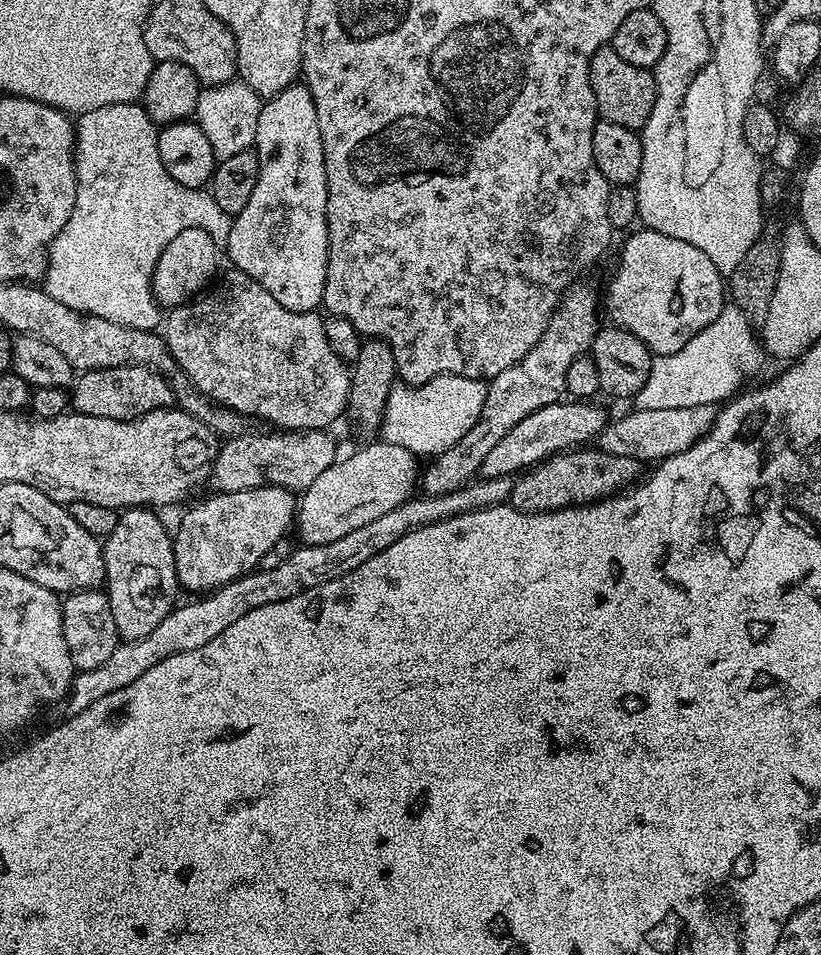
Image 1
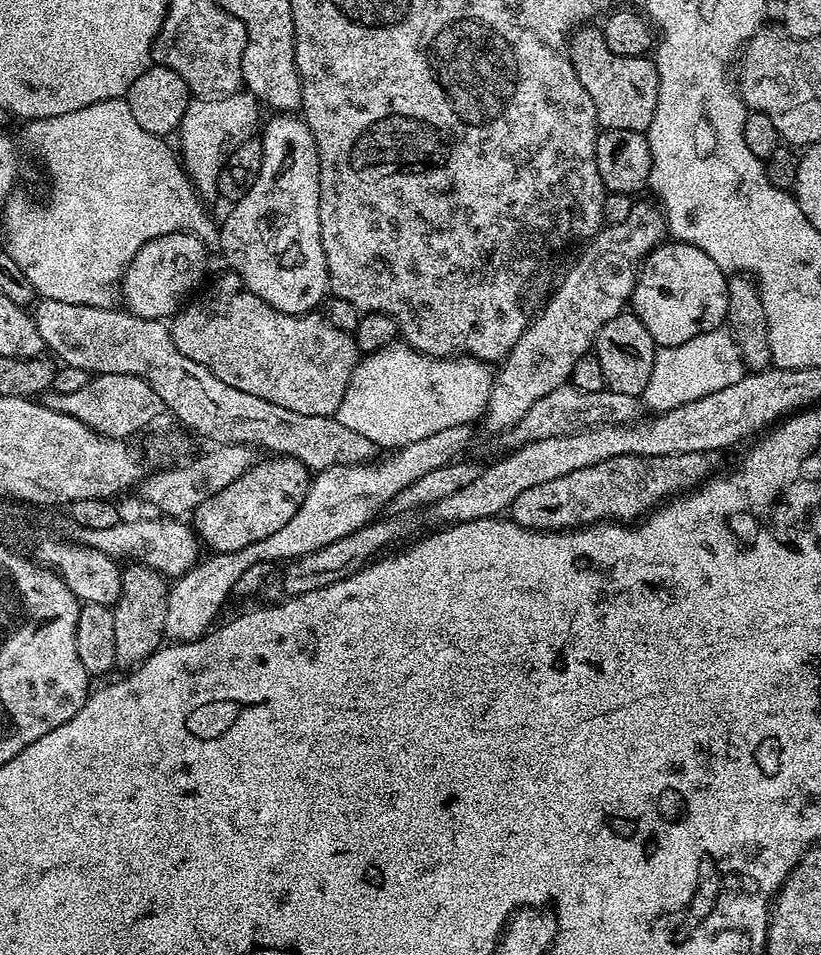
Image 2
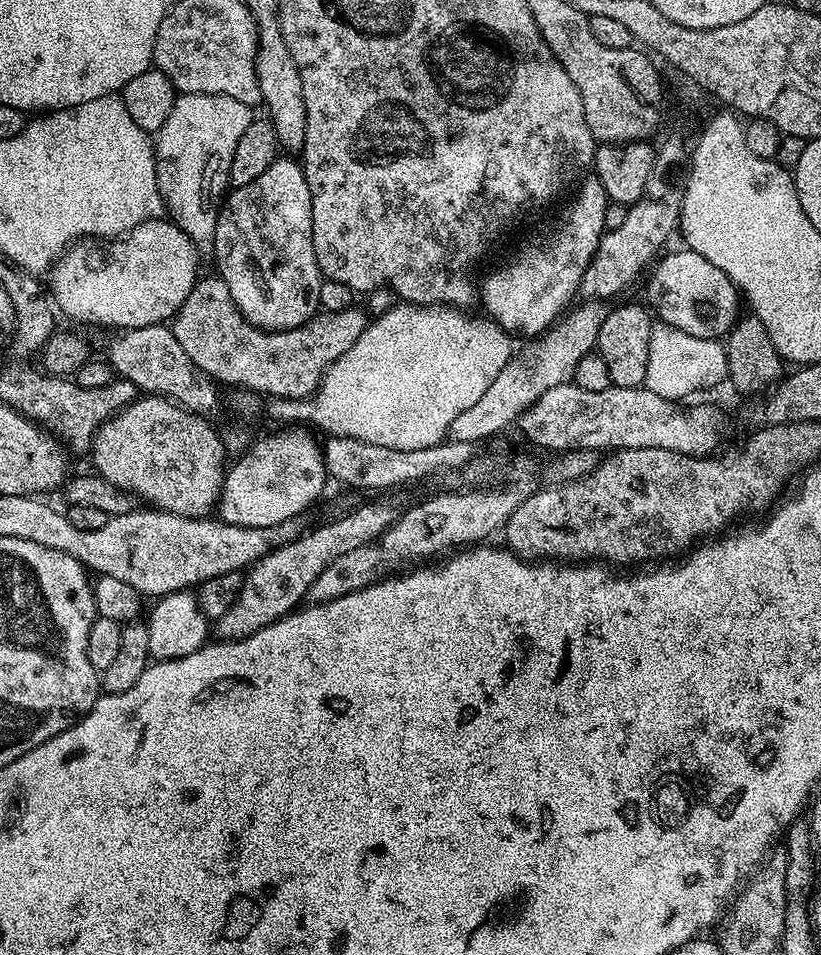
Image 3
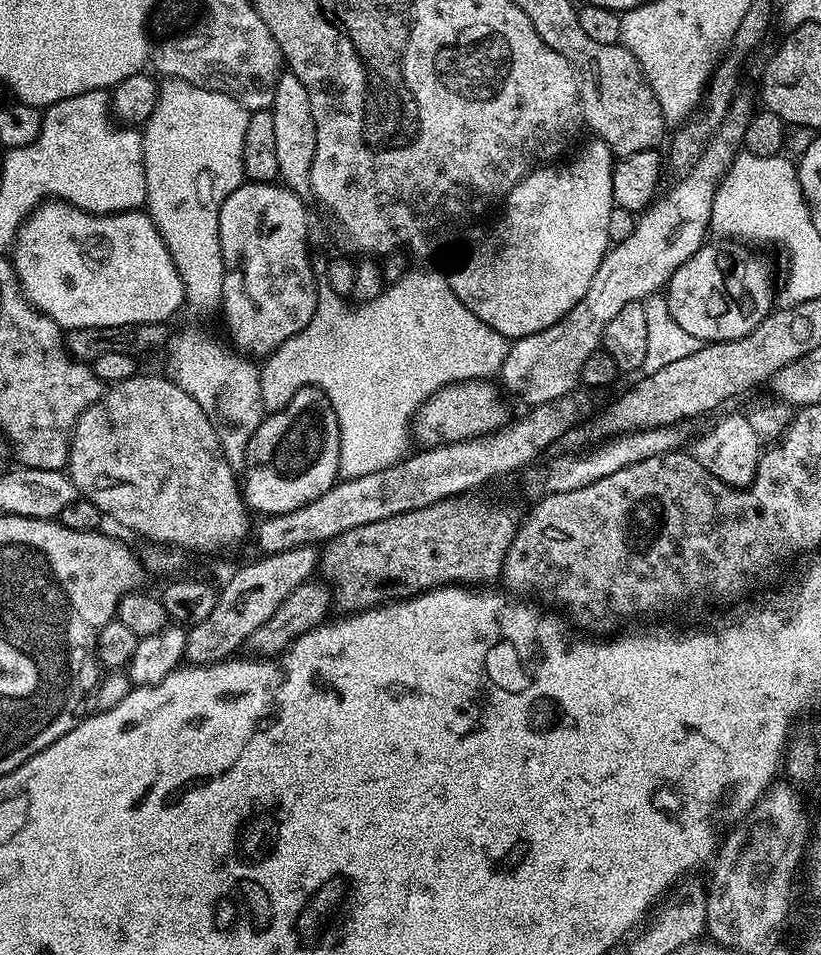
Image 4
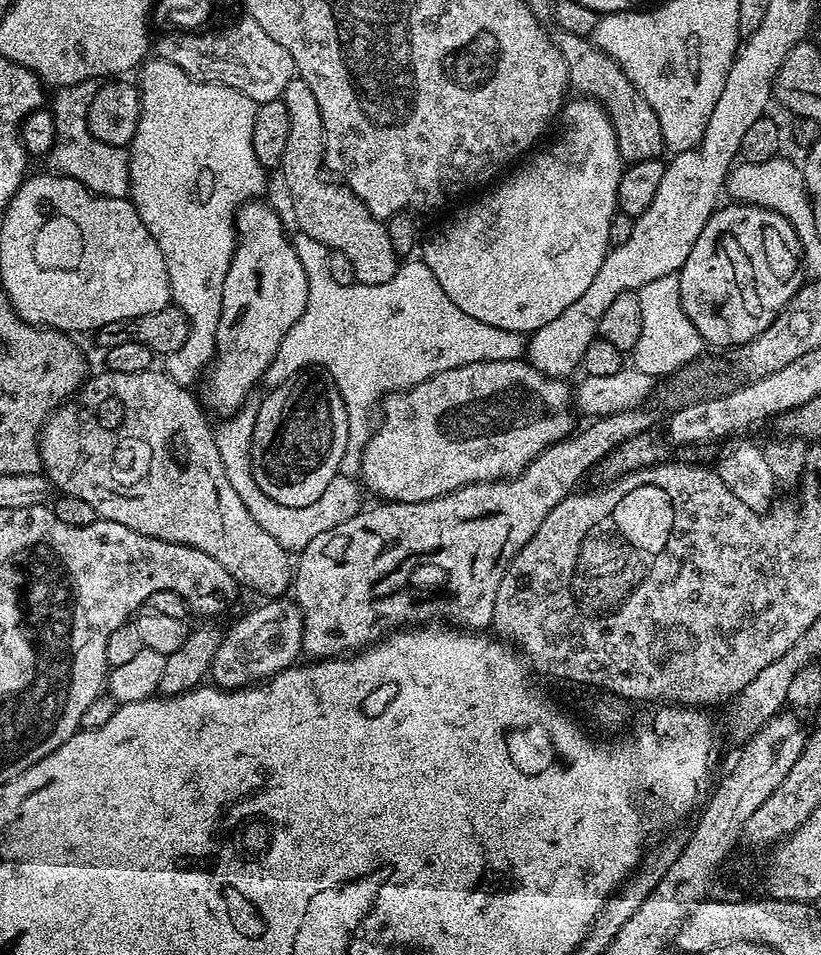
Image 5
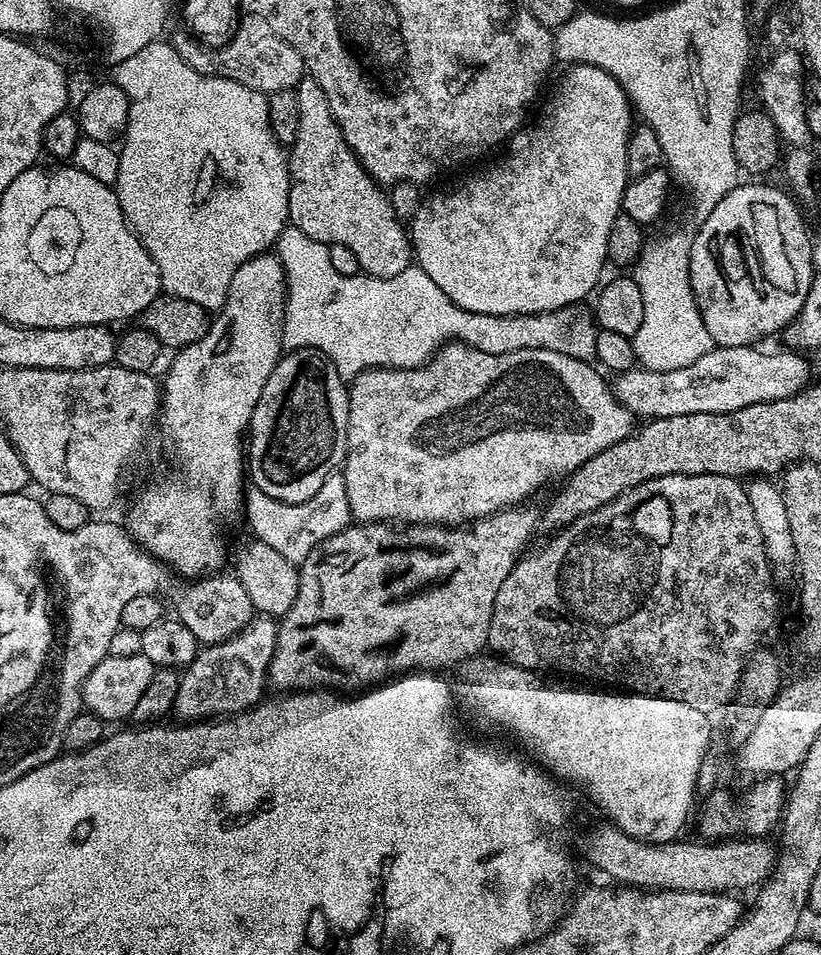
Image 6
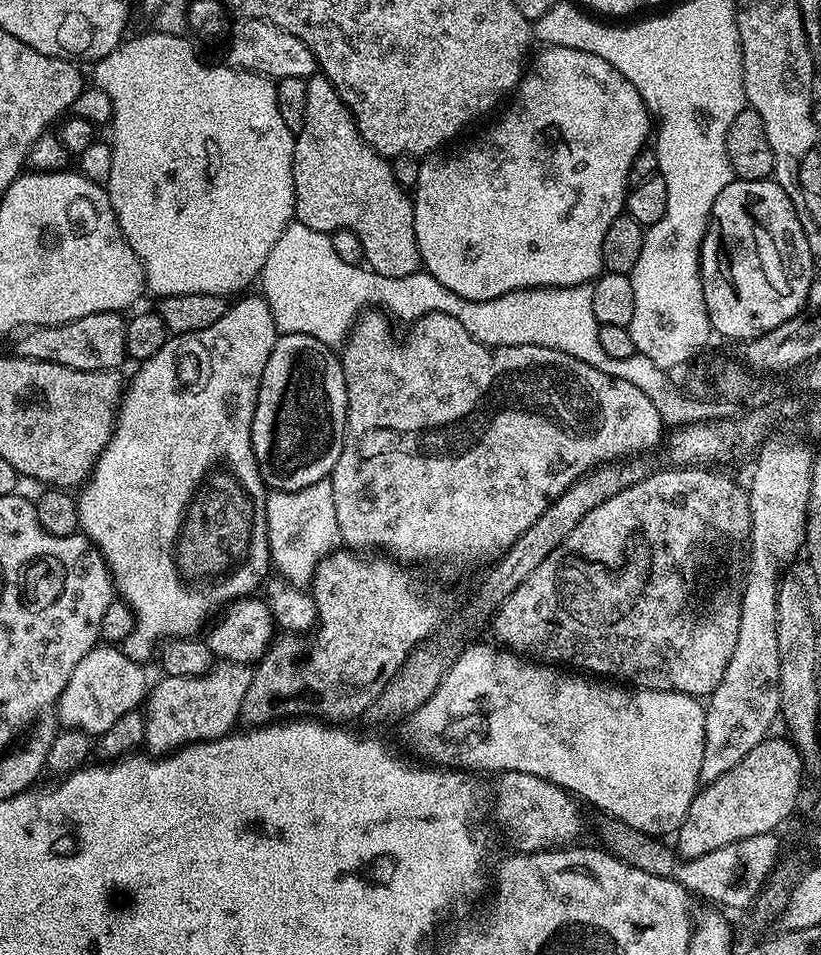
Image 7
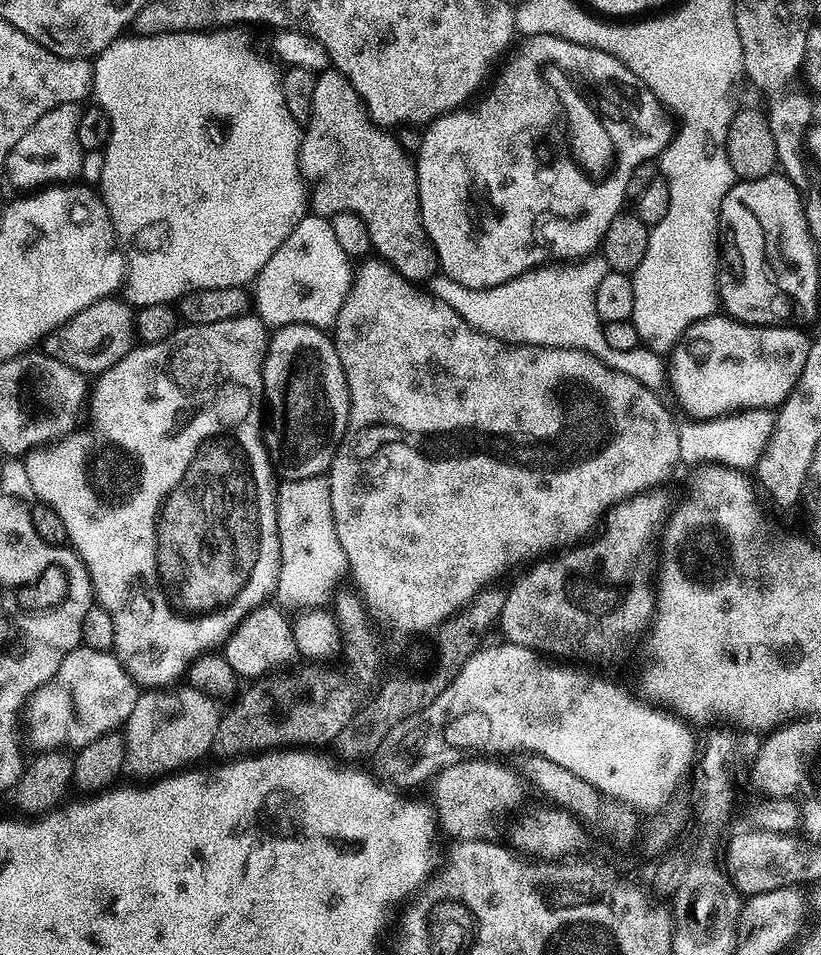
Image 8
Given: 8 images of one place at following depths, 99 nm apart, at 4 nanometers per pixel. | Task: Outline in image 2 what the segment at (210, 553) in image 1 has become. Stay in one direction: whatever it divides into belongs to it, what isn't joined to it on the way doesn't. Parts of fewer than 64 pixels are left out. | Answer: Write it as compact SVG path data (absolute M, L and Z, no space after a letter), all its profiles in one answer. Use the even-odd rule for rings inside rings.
M269 455L267 458L257 459L242 478L237 478L226 486L226 490L218 490L202 506L198 506L194 513L194 531L200 538L205 549L213 553L233 552L250 546L252 542L259 542L274 534L281 526L286 526L290 518L302 506L308 493L310 470L301 460L293 456Z

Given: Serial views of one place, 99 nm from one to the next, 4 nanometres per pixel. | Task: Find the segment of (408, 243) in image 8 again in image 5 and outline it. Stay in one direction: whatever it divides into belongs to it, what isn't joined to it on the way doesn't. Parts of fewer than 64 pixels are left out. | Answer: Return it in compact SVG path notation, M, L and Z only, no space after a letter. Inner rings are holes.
M299 78L292 80L286 86L282 99L286 114L290 114L290 138L286 138L286 150L278 172L284 175L284 188L292 203L295 227L329 250L346 254L346 258L350 258L350 266L354 266L356 283L382 286L382 282L390 282L396 273L398 259L390 244L388 225L383 220L374 219L347 184L326 175L322 114L310 86Z

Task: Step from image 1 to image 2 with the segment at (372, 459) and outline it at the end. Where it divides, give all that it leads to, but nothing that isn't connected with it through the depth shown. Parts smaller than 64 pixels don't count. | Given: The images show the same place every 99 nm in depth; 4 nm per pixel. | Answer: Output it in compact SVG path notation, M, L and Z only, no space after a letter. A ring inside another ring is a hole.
M472 424L450 426L450 430L438 430L438 434L422 438L422 442L410 442L405 448L389 451L388 460L366 464L335 464L315 473L302 506L298 506L294 518L290 518L286 526L274 530L274 534L269 534L259 542L244 546L242 550L209 555L209 560L201 559L189 572L171 581L164 636L172 642L183 642L198 640L206 635L217 623L216 615L220 607L233 595L235 582L254 562L297 560L371 523L383 513L380 512L383 508L387 509L391 505L396 495L410 486L410 482L422 478L422 474L430 474L430 470L438 466L453 463L463 453L460 451L471 442L472 430Z

